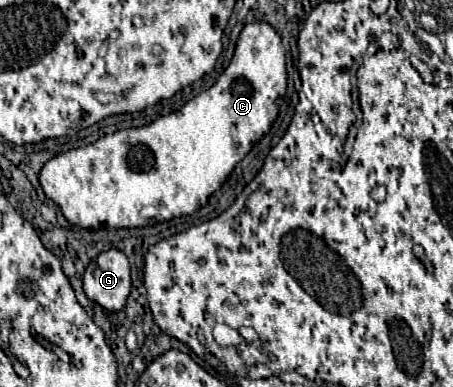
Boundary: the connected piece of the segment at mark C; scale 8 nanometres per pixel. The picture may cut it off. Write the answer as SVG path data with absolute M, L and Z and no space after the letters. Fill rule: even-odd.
M267 22L247 24L239 36L231 64L209 90L189 100L179 112L161 116L149 126L119 130L95 144L51 158L39 172L41 188L61 208L67 222L85 230L99 230L101 226L145 228L177 216L189 216L207 204L209 196L223 186L251 146L269 132L279 114L279 98L285 92L285 48L279 34Z

